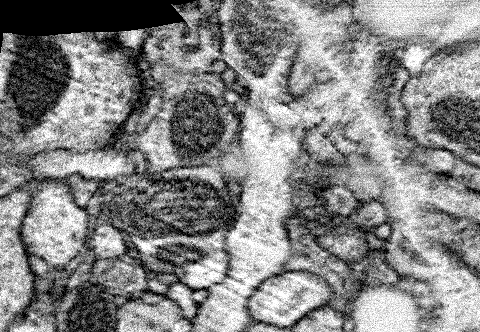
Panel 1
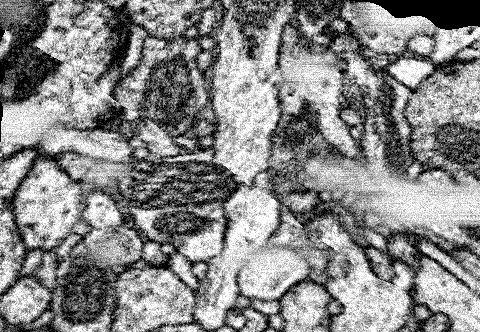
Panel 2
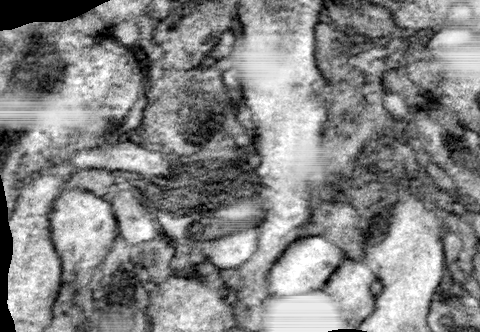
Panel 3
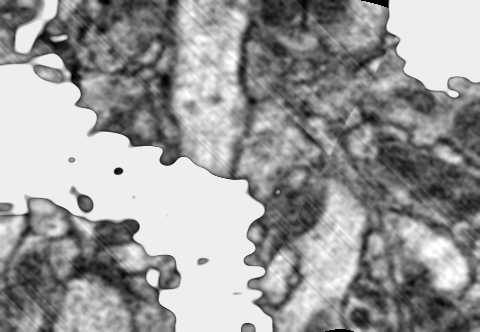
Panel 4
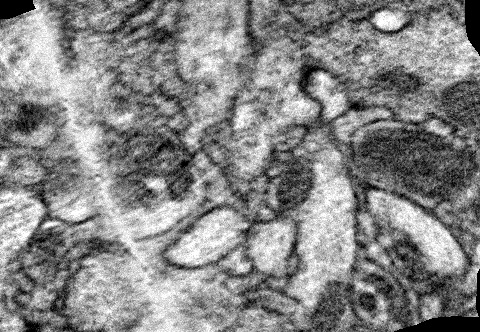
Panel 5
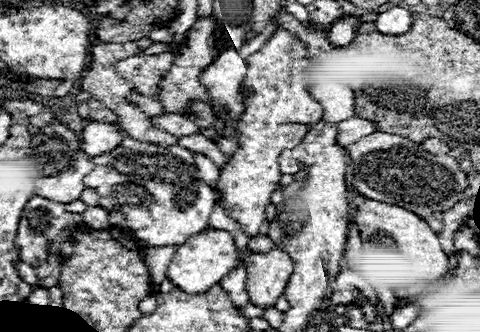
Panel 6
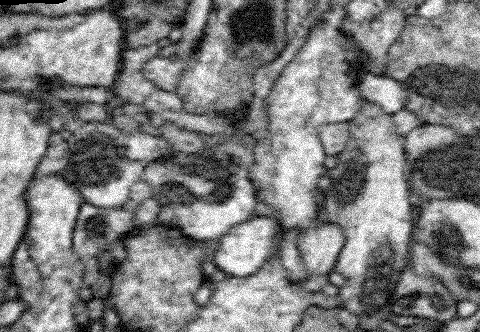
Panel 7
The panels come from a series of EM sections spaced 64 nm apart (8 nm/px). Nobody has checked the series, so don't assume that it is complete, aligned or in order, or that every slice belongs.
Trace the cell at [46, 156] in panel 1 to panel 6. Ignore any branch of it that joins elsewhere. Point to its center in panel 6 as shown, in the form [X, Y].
[100, 138]

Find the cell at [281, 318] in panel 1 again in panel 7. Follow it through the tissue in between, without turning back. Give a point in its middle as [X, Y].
[240, 253]

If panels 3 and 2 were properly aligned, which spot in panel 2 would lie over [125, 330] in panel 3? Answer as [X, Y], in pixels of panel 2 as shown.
[89, 309]

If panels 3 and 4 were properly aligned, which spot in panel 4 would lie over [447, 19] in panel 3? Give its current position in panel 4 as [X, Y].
[376, 49]

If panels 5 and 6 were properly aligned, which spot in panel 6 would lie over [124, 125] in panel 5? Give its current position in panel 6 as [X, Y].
[135, 130]

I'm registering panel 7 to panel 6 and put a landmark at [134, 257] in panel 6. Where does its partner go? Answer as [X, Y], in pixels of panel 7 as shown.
[183, 253]

